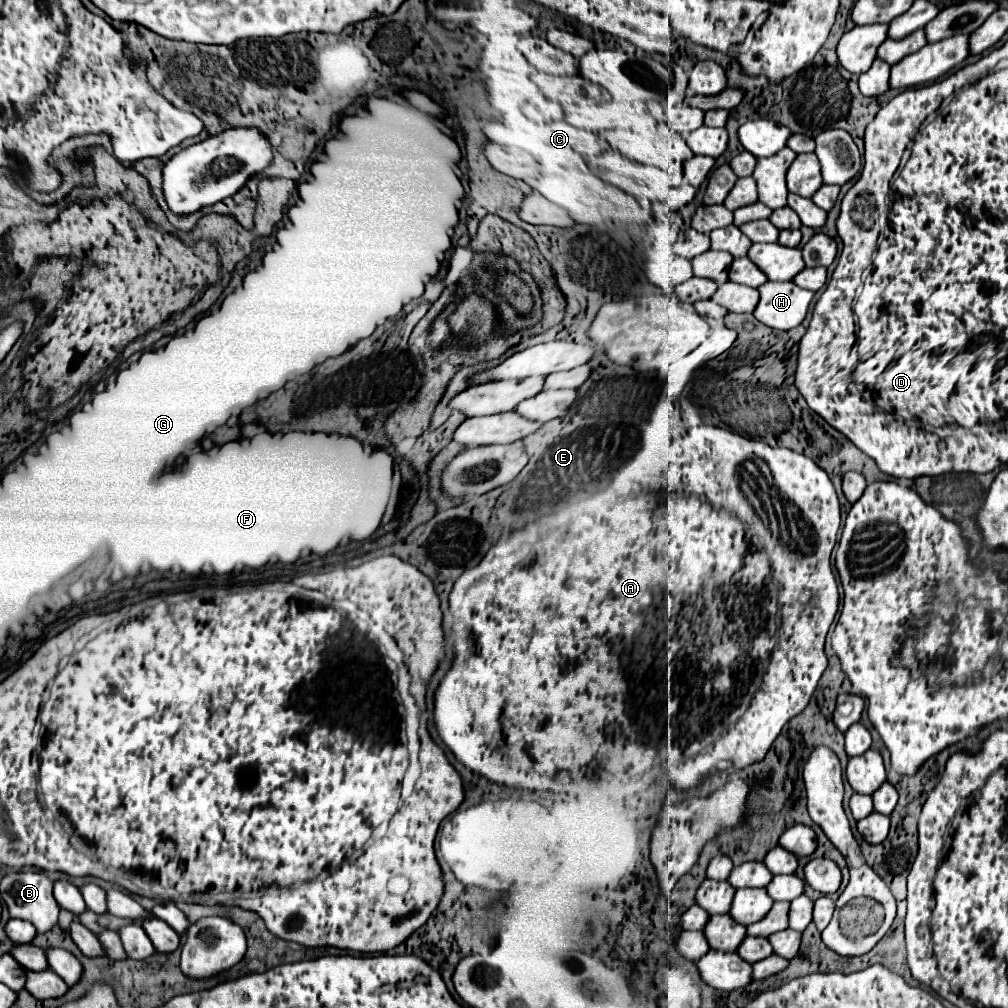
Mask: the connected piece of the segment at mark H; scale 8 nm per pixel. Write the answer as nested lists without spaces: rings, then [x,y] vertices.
[[[768,280],[758,288],[760,300],[754,308],[754,318],[776,330],[796,328],[814,298],[814,292],[802,290],[794,282]]]

